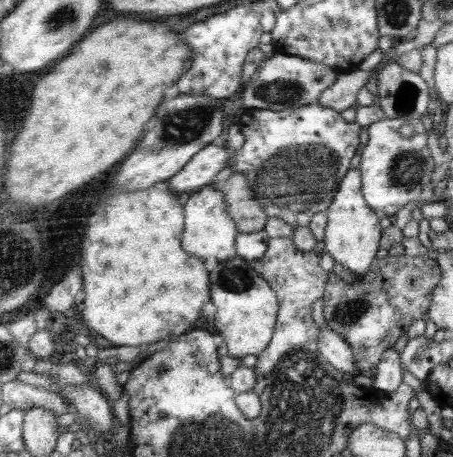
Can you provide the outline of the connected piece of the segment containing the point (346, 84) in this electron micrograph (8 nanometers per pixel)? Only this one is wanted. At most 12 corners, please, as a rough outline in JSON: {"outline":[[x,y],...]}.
{"outline":[[376,72],[338,73],[318,103],[338,112],[355,108]]}

